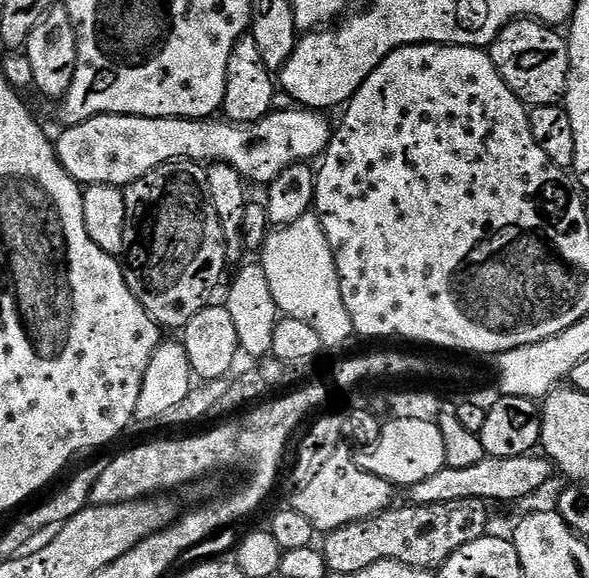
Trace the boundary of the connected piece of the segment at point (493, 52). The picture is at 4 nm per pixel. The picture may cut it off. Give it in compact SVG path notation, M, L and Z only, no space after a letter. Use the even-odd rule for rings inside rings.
M535 19L510 22L490 46L490 56L498 75L525 106L554 105L568 88L568 42L555 28Z

